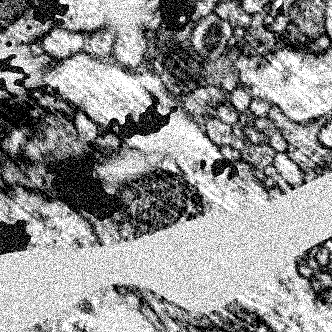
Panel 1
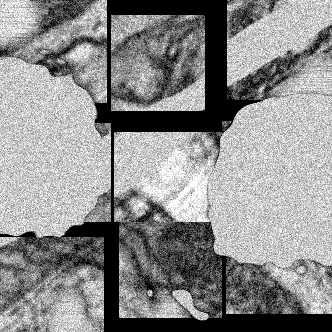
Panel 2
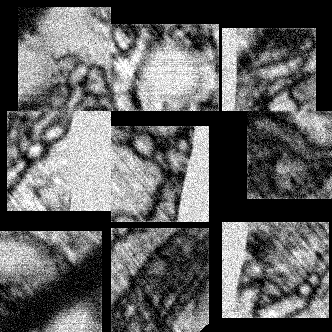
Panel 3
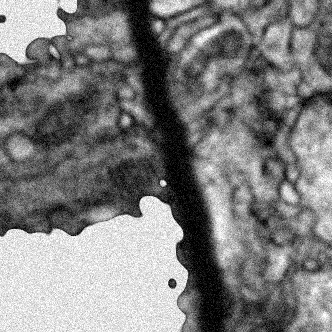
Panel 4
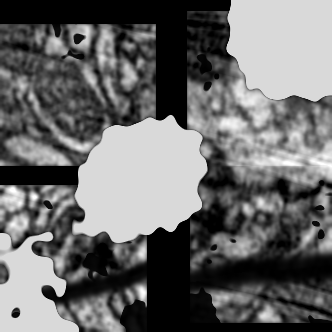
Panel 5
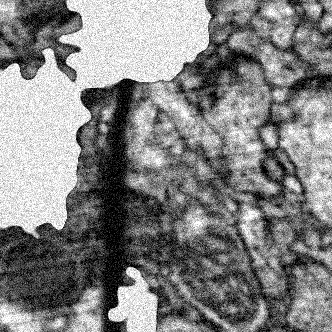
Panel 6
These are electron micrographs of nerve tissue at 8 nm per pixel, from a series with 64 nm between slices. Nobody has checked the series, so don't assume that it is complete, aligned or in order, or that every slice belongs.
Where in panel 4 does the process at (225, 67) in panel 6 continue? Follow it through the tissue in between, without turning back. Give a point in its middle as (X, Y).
(234, 145)

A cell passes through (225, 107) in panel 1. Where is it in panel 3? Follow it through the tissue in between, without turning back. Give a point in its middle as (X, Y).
(57, 96)

